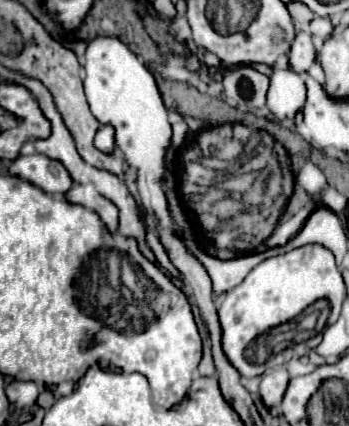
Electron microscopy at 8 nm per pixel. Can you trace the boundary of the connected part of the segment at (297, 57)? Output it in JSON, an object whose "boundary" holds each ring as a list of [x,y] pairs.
{"boundary":[[[299,32],[291,44],[291,50],[289,50],[291,70],[295,70],[299,74],[307,72],[313,62],[315,62],[315,46],[313,46],[311,34]]]}

